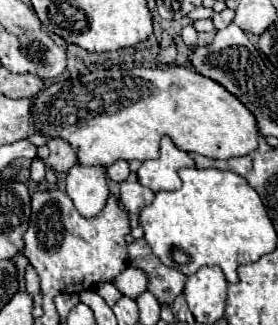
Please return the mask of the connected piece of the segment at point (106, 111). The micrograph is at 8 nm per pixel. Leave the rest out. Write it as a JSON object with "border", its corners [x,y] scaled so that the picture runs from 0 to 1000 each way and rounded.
{"border":[[[619,200],[590,212],[439,212],[439,218],[353,218],[353,225],[295,225],[259,243],[223,243],[165,268],[137,286],[129,317],[115,323],[115,360],[129,378],[129,403],[173,422],[223,422],[245,434],[295,508],[367,508],[388,514],[424,489],[446,495],[525,495],[561,489],[568,477],[568,428],[583,415],[619,422],[619,434],[655,465],[698,465],[763,489],[827,489],[878,483],[928,458],[928,372],[914,354],[842,298],[820,274],[799,274],[784,249],[755,249],[755,237],[727,237],[698,225],[698,212]]]}

